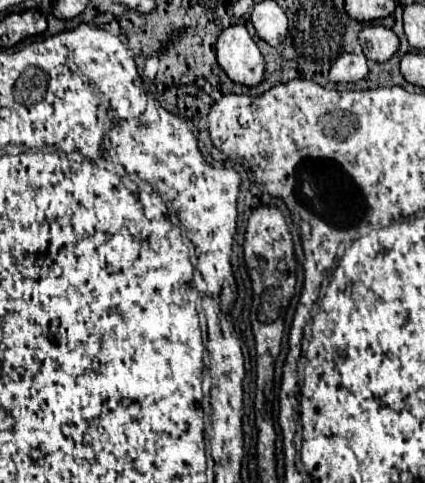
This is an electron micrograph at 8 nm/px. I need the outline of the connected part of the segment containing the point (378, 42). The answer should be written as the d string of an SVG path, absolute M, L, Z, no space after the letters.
M365 26L359 32L363 54L373 62L387 62L399 50L399 38L385 26Z

